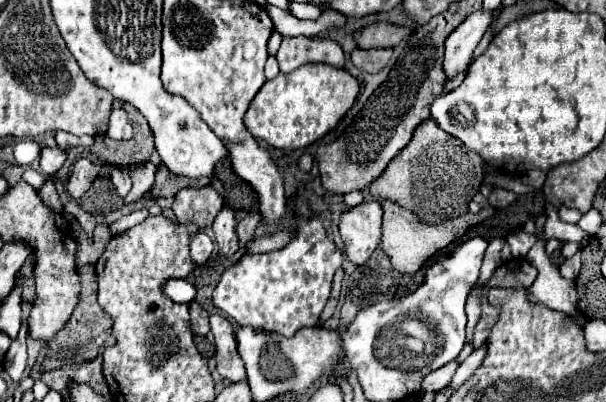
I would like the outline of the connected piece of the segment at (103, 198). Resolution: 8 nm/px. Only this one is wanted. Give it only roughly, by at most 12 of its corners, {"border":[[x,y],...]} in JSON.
{"border":[[98,178],[78,204],[92,216],[124,206],[110,178]]}

